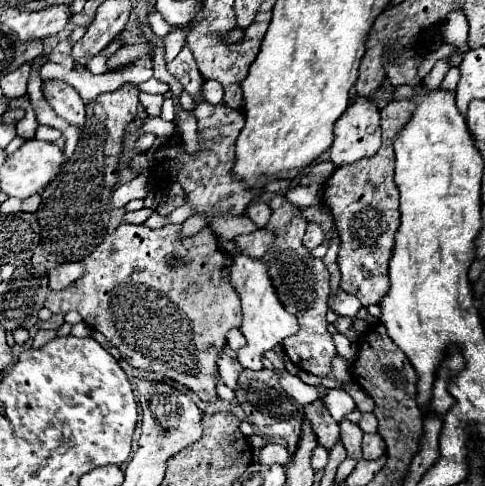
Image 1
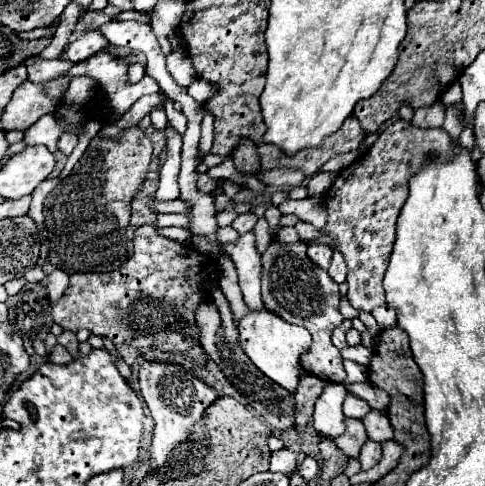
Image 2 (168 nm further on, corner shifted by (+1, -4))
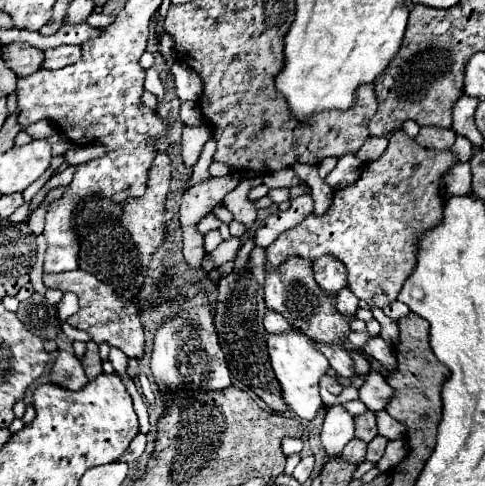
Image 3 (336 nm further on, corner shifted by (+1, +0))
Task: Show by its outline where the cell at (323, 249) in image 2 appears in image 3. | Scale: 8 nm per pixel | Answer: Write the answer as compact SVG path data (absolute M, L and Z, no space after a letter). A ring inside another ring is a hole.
M324 256L318 260L318 264L314 264L314 278L328 296L338 296L338 292L348 284L346 268L342 268L342 262L334 260L332 256Z

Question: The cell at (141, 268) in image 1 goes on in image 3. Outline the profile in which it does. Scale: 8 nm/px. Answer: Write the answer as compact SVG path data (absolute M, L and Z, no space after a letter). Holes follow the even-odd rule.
M86 270L62 272L62 274L44 274L46 288L58 288L62 292L74 292L80 300L80 310L70 316L66 322L78 330L86 330L94 342L106 342L108 346L120 348L126 356L136 356L136 330L142 328L140 324L140 310L138 304L122 304L120 296L108 286L96 280Z

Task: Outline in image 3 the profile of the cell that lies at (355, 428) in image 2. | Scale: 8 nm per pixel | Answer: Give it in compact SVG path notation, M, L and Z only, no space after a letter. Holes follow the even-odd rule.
M366 412L362 416L356 416L354 418L354 424L356 424L356 438L364 440L364 442L370 442L372 438L378 436L378 428L376 428L376 414L374 412Z

